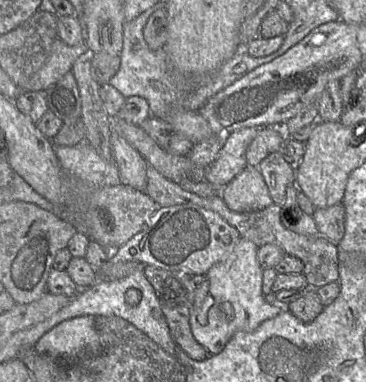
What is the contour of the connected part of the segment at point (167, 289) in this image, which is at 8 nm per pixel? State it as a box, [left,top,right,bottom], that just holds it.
[143,265,210,361]

